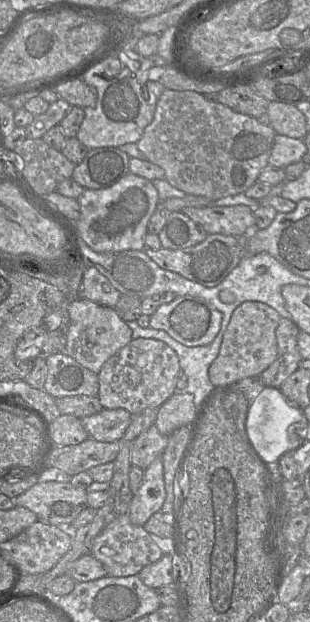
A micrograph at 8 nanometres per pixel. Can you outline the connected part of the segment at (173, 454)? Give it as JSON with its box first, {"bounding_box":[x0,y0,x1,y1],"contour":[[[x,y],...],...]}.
{"bounding_box":[160,426,190,514],"contour":[[[187,426],[177,429],[169,436],[167,446],[161,454],[166,498],[160,511],[164,514],[173,514],[174,478],[180,464],[183,465],[190,439],[190,430]]]}

